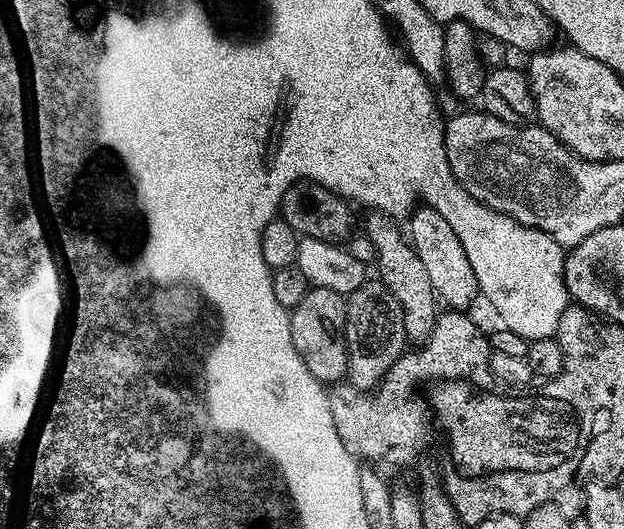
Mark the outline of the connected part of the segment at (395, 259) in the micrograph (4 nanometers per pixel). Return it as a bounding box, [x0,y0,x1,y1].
[366,212,438,344]

